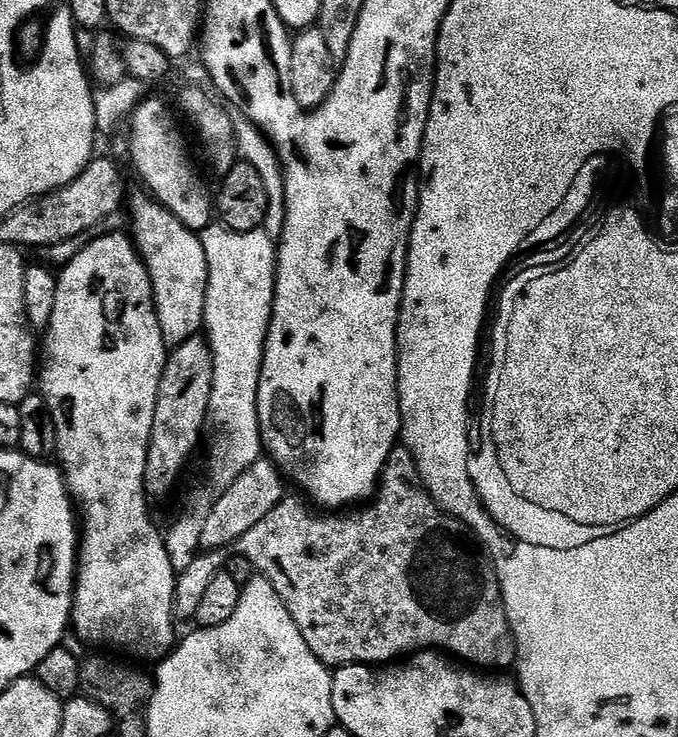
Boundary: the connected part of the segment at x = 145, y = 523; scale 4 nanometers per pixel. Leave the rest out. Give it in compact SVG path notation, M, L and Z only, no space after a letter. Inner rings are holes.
M106 232L96 234L89 244L81 247L80 253L63 265L58 272L58 294L54 298L54 314L50 314L50 322L43 333L42 359L38 364L38 392L50 406L50 414L54 414L54 426L58 430L58 446L56 456L59 467L64 473L68 491L79 511L82 513L82 539L78 544L78 571L76 587L72 597L71 627L88 644L97 644L97 649L113 648L116 652L125 652L128 656L137 656L140 660L159 662L176 647L176 577L178 573L172 568L170 554L164 545L162 532L156 529L152 521L152 512L148 509L150 497L144 490L144 475L148 461L150 434L154 430L154 406L158 402L158 382L162 382L162 370L168 361L169 345L164 343L162 330L156 313L156 303L152 297L150 274L144 265L144 259L136 248L136 242L131 235L124 232Z

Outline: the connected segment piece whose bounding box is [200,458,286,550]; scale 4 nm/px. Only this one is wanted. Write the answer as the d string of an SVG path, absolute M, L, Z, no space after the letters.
M261 458L254 462L225 492L219 493L211 501L200 531L201 549L224 550L227 549L227 544L228 547L235 545L242 534L246 534L246 530L254 526L254 522L266 518L266 514L270 514L270 510L274 510L274 506L278 506L278 502L284 499L284 487L286 481L271 459Z

